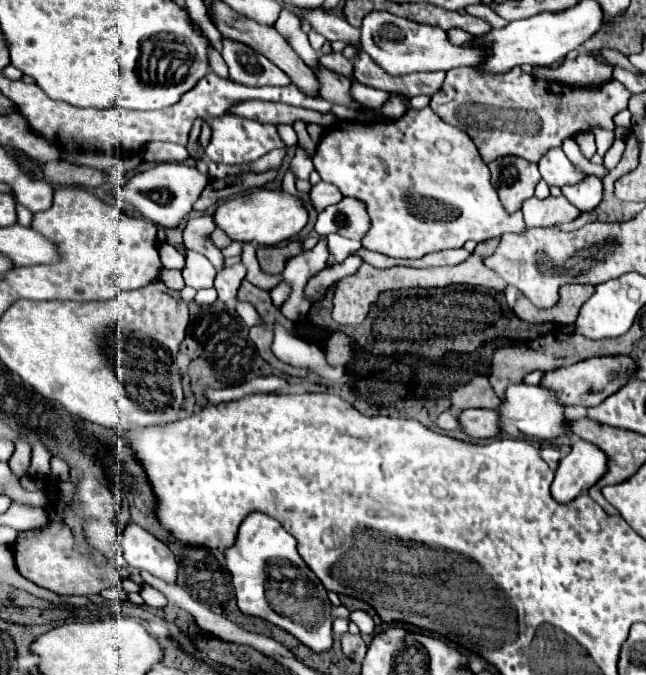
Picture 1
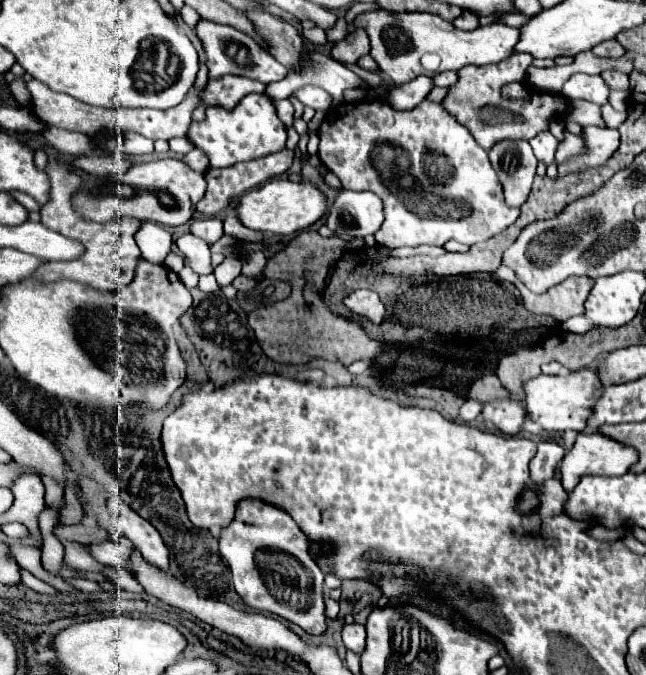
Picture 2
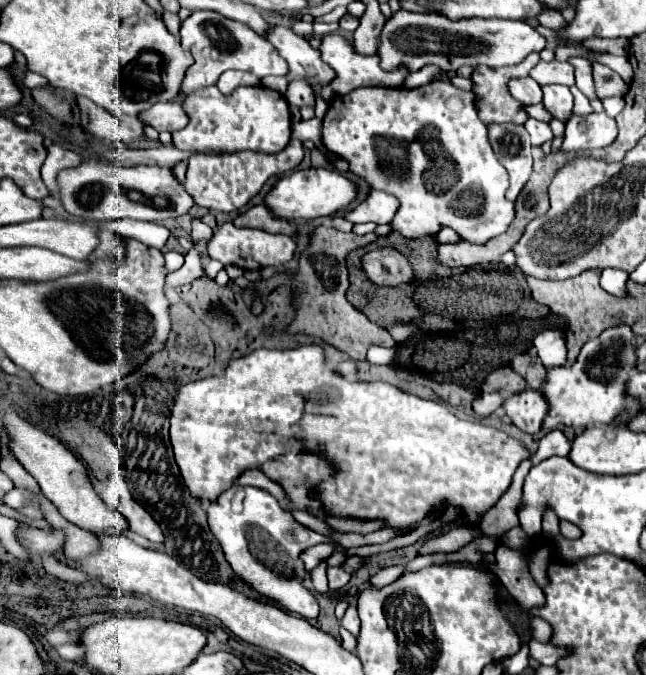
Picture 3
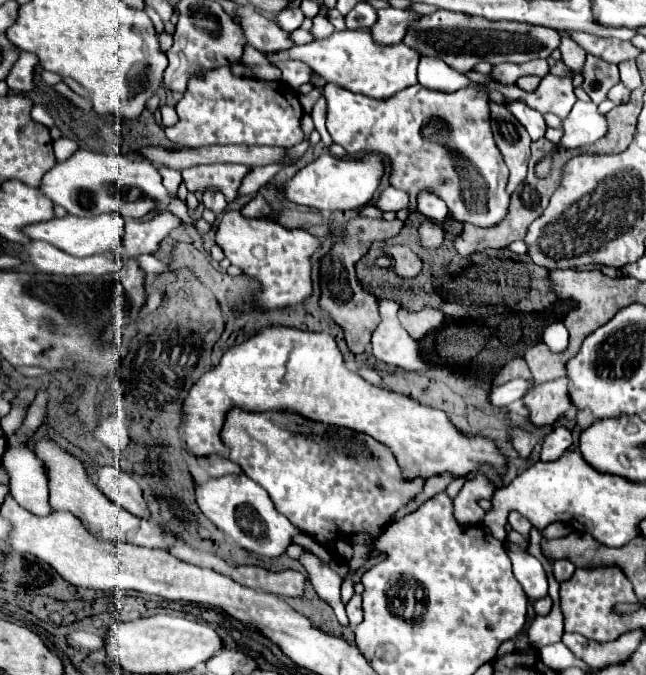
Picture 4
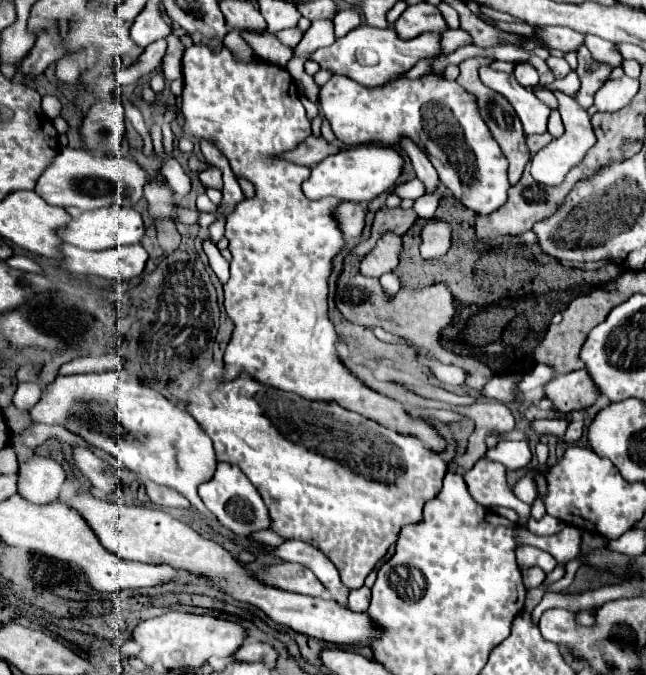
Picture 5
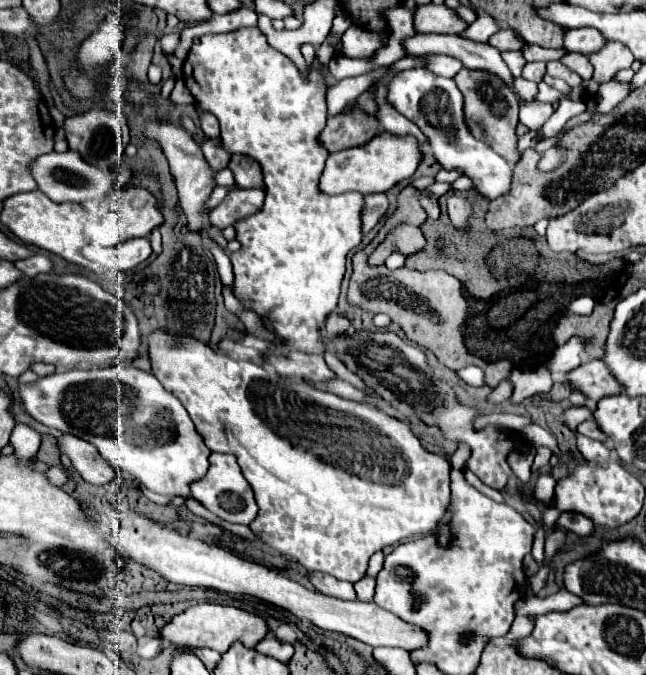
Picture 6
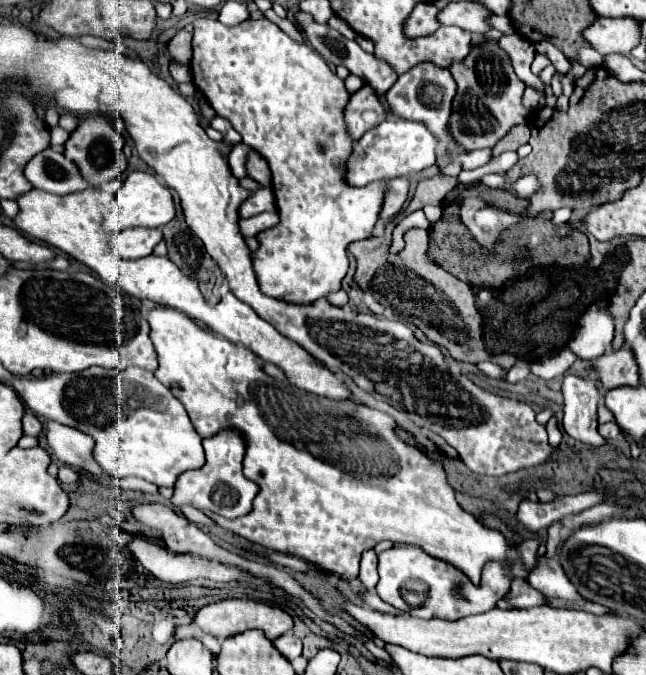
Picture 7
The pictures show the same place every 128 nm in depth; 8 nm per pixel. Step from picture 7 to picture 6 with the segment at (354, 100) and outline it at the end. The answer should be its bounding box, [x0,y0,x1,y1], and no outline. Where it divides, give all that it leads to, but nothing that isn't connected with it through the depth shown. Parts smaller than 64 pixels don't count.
[320,108,380,152]

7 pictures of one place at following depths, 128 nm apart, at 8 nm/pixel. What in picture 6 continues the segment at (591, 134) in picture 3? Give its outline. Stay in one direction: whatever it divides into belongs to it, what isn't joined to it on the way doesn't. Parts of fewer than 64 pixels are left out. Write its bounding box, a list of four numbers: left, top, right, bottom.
[540,148,562,170]

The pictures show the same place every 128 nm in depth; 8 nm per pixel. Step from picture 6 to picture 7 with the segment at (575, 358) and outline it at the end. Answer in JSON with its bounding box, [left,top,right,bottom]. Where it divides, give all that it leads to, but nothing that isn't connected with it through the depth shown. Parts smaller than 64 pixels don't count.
[570,298,614,358]

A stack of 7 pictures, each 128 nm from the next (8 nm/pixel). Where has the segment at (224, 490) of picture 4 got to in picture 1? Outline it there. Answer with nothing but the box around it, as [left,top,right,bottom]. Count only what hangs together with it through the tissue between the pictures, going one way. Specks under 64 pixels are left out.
[224,512,332,652]

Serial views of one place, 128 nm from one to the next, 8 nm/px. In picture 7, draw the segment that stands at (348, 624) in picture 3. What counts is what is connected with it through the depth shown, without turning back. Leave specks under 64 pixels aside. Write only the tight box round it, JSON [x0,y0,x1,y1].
[358,550,378,590]

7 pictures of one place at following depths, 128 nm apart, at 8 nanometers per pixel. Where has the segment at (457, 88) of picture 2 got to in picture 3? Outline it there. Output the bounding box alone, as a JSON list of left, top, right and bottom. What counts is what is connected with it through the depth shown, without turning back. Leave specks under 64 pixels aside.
[472,54,540,124]

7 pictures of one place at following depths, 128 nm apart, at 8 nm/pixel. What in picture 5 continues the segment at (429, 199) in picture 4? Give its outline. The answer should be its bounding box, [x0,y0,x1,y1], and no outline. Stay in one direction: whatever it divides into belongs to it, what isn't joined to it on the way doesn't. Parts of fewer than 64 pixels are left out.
[400,138,438,192]

